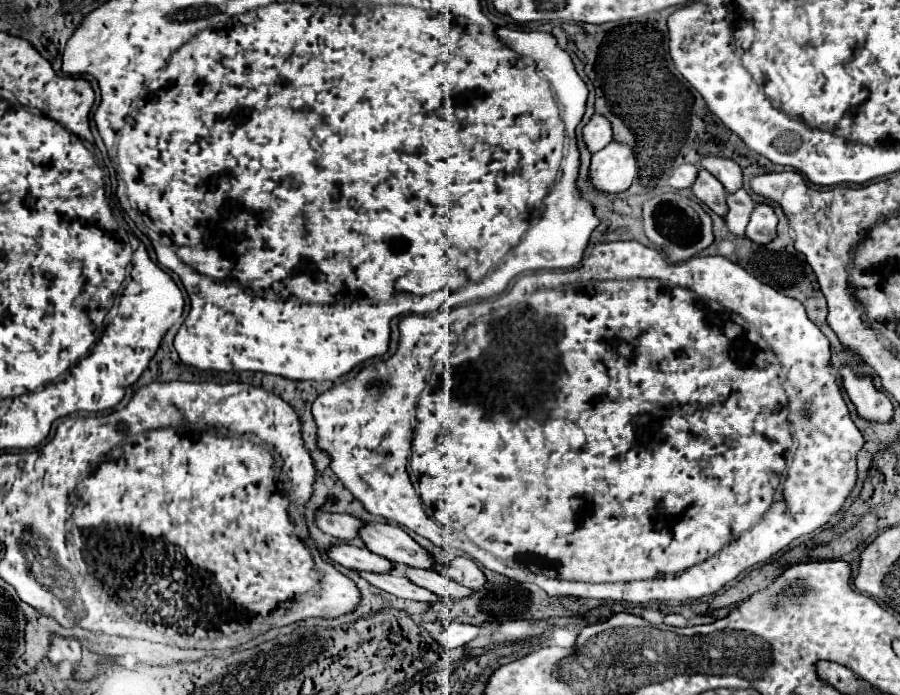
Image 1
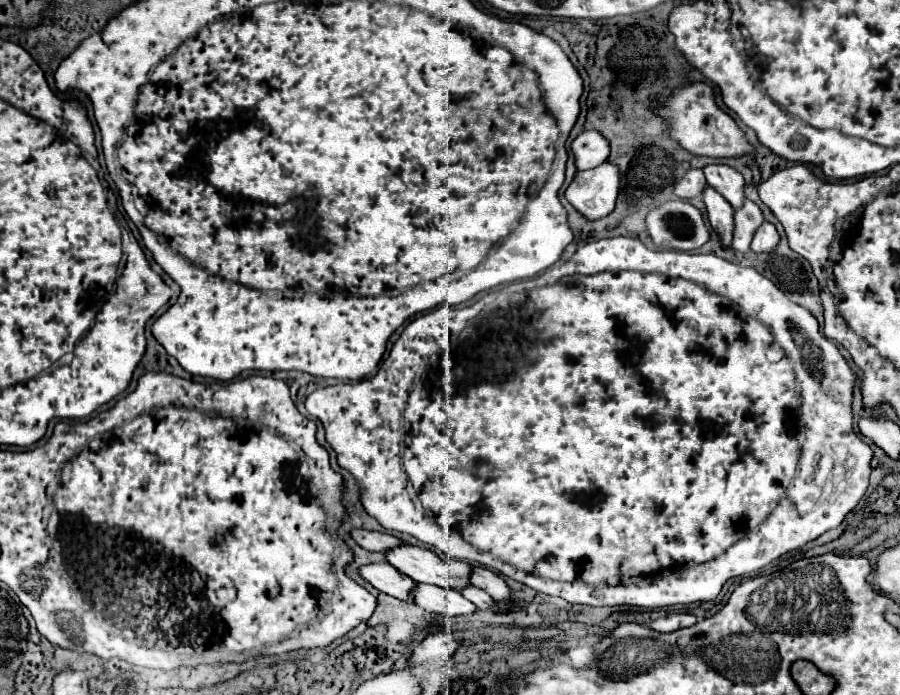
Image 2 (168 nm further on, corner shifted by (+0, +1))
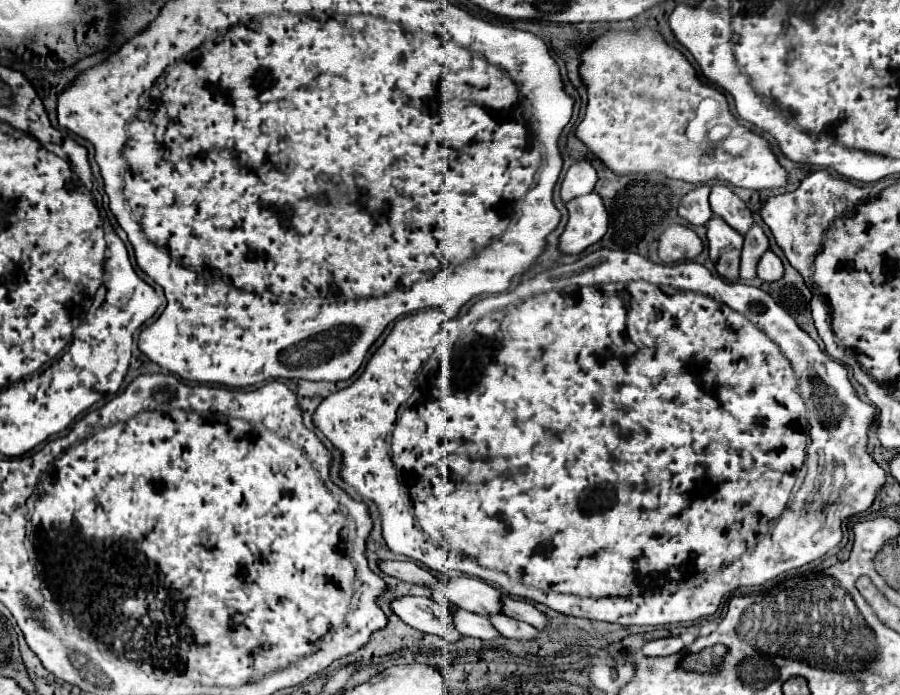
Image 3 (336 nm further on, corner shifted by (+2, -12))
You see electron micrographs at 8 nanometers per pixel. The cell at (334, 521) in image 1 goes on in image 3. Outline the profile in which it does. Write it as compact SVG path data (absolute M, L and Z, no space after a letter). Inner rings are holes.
M380 561L380 565L386 575L392 575L396 579L402 579L402 581L408 581L414 585L424 587L424 585L438 581L430 571L426 571L424 567L420 567L412 561Z

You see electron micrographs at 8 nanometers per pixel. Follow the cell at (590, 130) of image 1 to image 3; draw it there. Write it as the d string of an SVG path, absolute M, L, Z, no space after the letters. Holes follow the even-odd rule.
M584 159L576 161L564 177L562 201L570 201L574 197L580 197L592 191L596 181L598 181L598 175L596 175L596 169L590 165L590 161L584 161Z

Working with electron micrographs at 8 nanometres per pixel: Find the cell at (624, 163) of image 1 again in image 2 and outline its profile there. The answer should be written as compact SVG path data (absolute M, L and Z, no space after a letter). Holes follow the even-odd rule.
M610 162L578 172L566 188L566 200L590 222L608 216L620 188L620 172Z

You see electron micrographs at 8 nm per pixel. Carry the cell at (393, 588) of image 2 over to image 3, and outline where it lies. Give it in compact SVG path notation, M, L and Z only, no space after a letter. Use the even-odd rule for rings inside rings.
M404 595L390 603L390 609L410 627L422 633L436 633L444 637L448 643L458 641L462 635L454 629L454 621L450 619L450 611L440 607L430 597Z

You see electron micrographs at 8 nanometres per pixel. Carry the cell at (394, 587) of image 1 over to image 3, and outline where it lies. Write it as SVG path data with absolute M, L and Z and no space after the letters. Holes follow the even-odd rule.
M454 609L452 611L452 619L454 619L454 627L458 627L458 631L462 635L478 637L478 639L494 639L494 637L500 637L500 633L492 627L492 623L488 621L486 615L478 615L478 613Z

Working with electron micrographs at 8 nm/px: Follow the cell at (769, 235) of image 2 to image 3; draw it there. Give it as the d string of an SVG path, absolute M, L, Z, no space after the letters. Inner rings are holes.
M766 251L766 255L762 255L762 259L758 261L758 277L762 281L778 281L784 273L784 267L782 267L782 261L772 253L772 251Z

